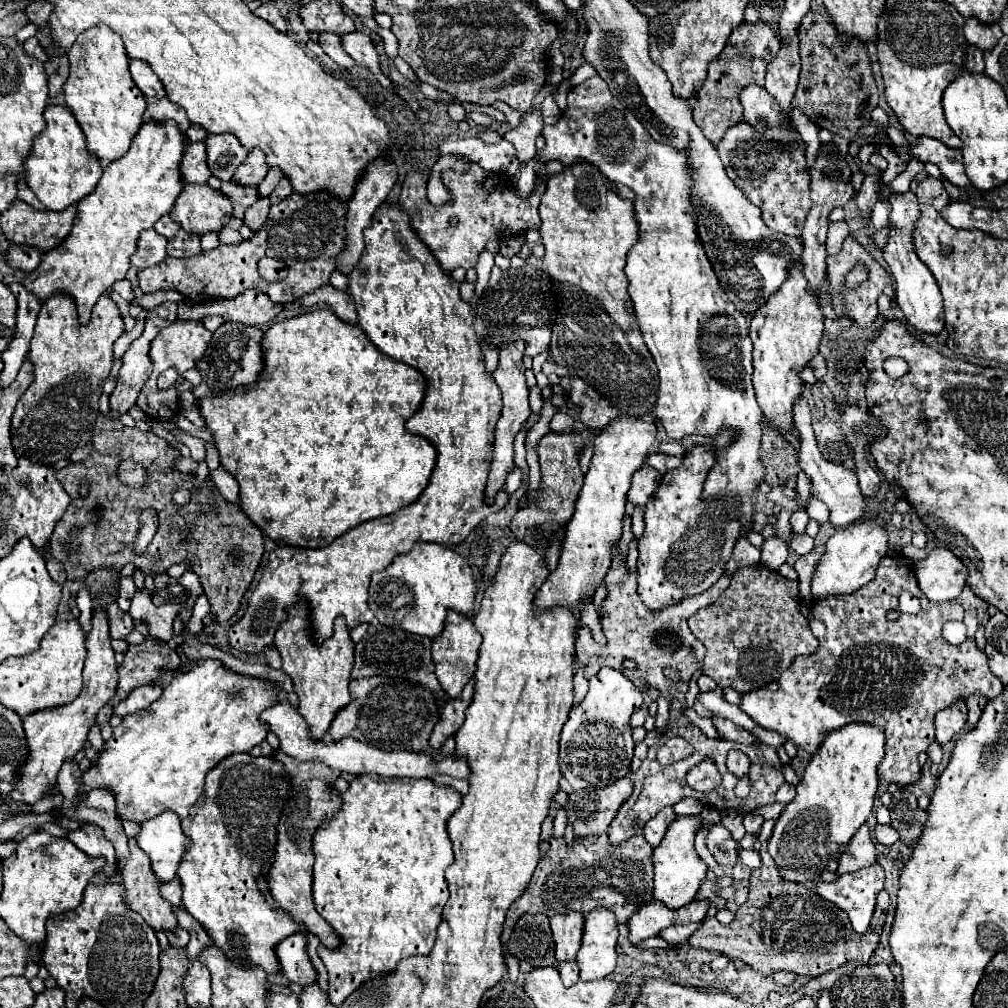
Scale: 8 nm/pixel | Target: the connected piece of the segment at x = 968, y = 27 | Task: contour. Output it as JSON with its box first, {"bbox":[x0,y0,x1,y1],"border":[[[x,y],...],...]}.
{"bbox":[964,19,1002,51],"border":[[[970,19],[970,21],[966,21],[966,25],[964,25],[964,35],[966,35],[966,41],[968,41],[970,45],[978,47],[980,51],[988,51],[988,49],[992,49],[992,47],[998,43],[998,39],[1002,37],[1002,29],[1000,29],[998,23],[994,23],[994,25],[982,25],[980,21]]]}

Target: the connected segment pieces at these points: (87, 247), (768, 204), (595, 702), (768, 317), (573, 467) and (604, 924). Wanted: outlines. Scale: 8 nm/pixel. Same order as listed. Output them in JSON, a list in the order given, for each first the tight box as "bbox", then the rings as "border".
[{"bbox":[22,121,186,325],"border":[[[174,121],[144,123],[136,133],[128,153],[112,161],[96,189],[76,203],[76,219],[70,235],[56,249],[42,253],[36,275],[26,275],[22,285],[40,297],[50,299],[56,293],[72,297],[78,307],[80,325],[88,325],[92,307],[116,281],[126,277],[130,255],[136,251],[138,233],[152,229],[152,225],[170,213],[184,183],[180,175],[180,161],[186,149],[186,137]]]},{"bbox":[716,123,810,237],"border":[[[738,123],[730,127],[716,147],[720,159],[726,167],[728,177],[744,191],[744,195],[762,209],[764,223],[778,231],[792,237],[800,237],[804,219],[810,211],[810,181],[806,173],[806,159],[804,159],[804,143],[796,145],[782,145],[782,143],[760,143],[756,137],[756,129],[748,123]]]},{"bbox":[560,667,644,793],"border":[[[602,667],[590,681],[586,697],[572,707],[560,739],[560,789],[566,793],[584,787],[608,787],[630,773],[634,753],[630,715],[644,705],[642,691],[618,669]]]},{"bbox":[750,265,824,429],"border":[[[788,265],[788,281],[768,297],[768,301],[754,313],[750,323],[750,339],[754,343],[754,373],[752,383],[758,405],[774,427],[792,429],[792,405],[802,393],[798,371],[818,353],[824,331],[824,315],[818,297],[808,287],[800,265]]]},{"bbox":[510,431,582,545],"border":[[[550,431],[536,443],[538,463],[540,463],[540,489],[526,493],[526,505],[516,511],[510,523],[510,531],[516,539],[524,539],[530,545],[536,545],[536,539],[542,539],[544,543],[550,543],[554,537],[554,531],[560,523],[568,523],[574,513],[576,493],[582,485],[582,471],[580,471],[580,457],[576,449],[582,445],[580,435],[576,433],[554,433]]]},{"bbox":[576,909,618,981],"border":[[[592,909],[584,915],[582,947],[576,963],[582,981],[604,979],[616,967],[618,921],[610,909]]]}]

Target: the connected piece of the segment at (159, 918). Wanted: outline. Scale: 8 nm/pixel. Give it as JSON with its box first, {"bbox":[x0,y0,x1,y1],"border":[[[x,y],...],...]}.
{"bbox":[120,839,176,931],"border":[[[130,839],[130,857],[120,869],[124,877],[124,903],[140,913],[144,921],[156,931],[174,931],[176,917],[172,905],[160,897],[160,883],[152,873],[148,855]]]}

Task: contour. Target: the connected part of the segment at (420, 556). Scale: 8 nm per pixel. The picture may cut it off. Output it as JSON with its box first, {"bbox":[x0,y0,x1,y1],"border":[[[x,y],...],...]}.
{"bbox":[368,543,476,639],"border":[[[416,543],[412,551],[398,555],[388,569],[372,575],[368,605],[378,623],[434,639],[442,633],[448,611],[472,617],[474,597],[476,583],[464,557],[438,543]]]}

